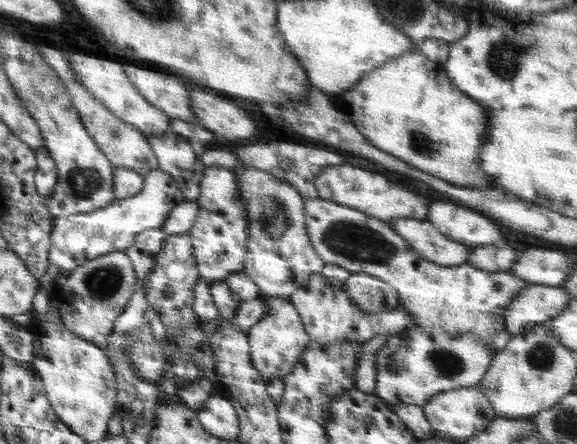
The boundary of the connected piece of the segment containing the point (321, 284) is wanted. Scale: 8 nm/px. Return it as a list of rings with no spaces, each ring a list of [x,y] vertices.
[[[314,274],[304,287],[296,290],[296,293],[287,298],[300,315],[310,341],[318,341],[322,347],[328,347],[334,341],[342,340],[366,342],[380,333],[390,333],[390,336],[400,334],[416,322],[416,318],[412,318],[408,310],[400,304],[384,313],[366,314],[364,310],[352,305],[342,287],[331,286],[331,283],[322,274]]]

